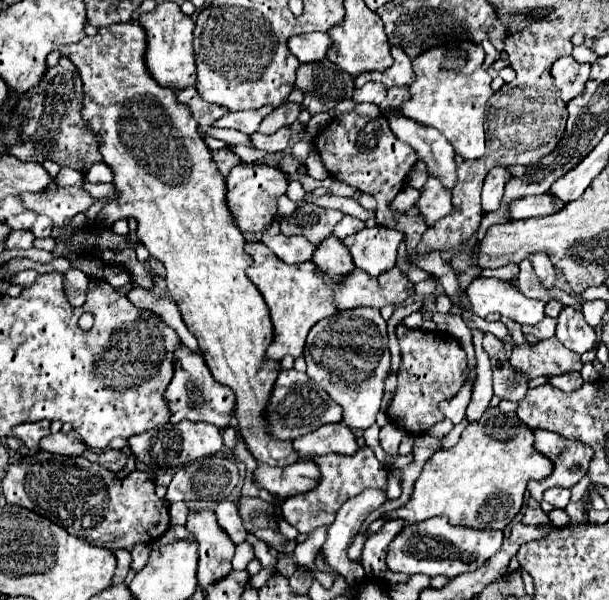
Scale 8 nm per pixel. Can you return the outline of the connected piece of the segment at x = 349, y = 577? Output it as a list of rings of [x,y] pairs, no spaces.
[[[377,488],[365,490],[365,492],[361,492],[359,496],[355,496],[353,500],[347,500],[347,502],[339,508],[335,522],[329,526],[327,542],[323,544],[321,552],[325,554],[327,564],[329,564],[335,572],[339,572],[339,574],[341,574],[341,576],[349,582],[349,584],[359,582],[361,578],[365,578],[365,572],[363,572],[363,566],[361,566],[361,564],[355,564],[355,562],[351,562],[351,560],[347,558],[347,548],[351,546],[351,542],[353,542],[355,534],[359,532],[359,528],[361,528],[363,520],[365,520],[365,518],[367,518],[373,510],[381,508],[381,504],[385,504],[385,502],[387,502],[387,494],[385,494],[385,492],[381,492],[381,490],[377,490]]]

